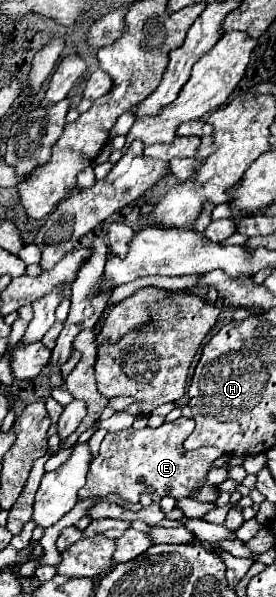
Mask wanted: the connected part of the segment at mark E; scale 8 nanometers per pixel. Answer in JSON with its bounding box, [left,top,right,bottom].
[78,416,220,502]

